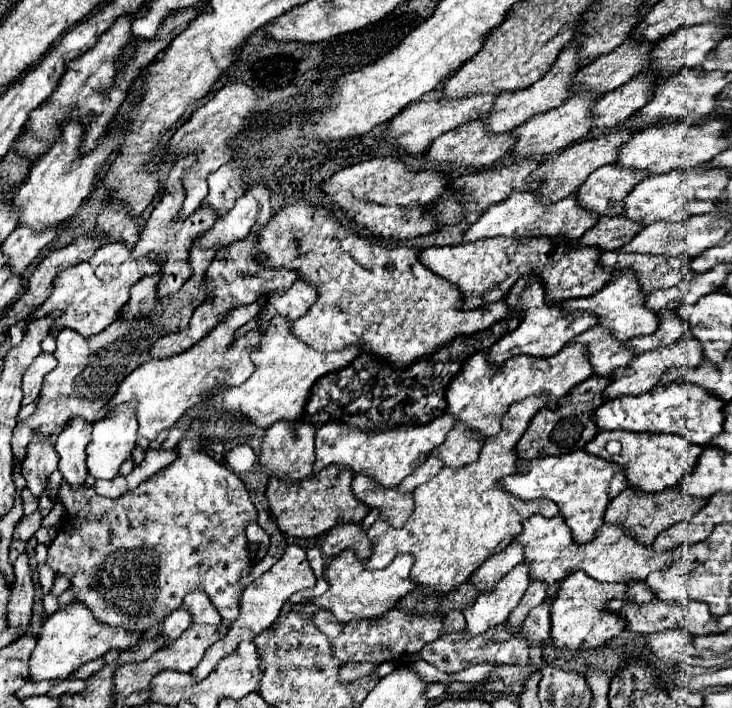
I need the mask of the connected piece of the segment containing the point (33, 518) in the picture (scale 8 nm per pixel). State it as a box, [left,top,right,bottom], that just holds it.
[13,511,41,541]

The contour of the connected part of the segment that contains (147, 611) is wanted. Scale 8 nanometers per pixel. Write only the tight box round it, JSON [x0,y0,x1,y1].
[45,421,258,633]

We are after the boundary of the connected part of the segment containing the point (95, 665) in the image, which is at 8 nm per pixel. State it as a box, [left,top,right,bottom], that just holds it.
[68,657,104,680]

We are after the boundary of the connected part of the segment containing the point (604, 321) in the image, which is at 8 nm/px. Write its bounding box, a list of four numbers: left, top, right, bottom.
[563,269,657,341]

